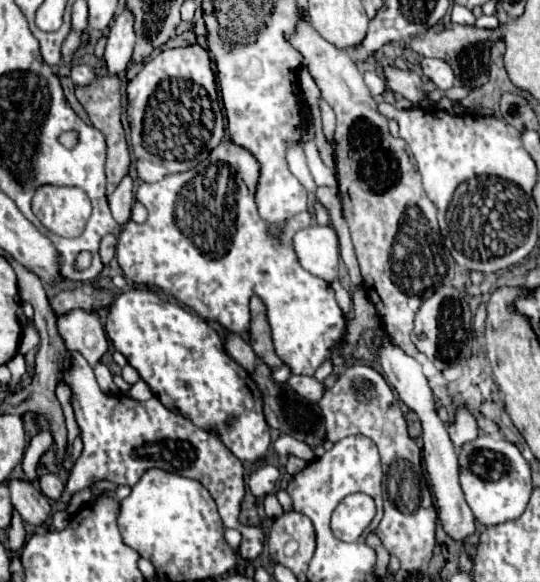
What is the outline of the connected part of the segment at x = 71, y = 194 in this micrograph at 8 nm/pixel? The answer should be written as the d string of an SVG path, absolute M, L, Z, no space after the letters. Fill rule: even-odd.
M41 185L31 205L35 217L55 235L77 237L91 215L91 201L83 189Z

